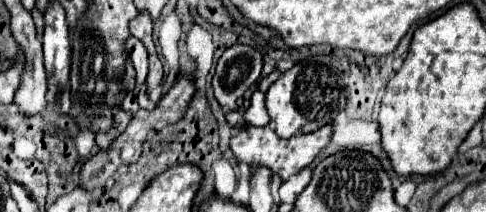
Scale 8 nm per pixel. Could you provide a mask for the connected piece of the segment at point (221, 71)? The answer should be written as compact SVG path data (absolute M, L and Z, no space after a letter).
M232 45L218 59L212 79L214 95L224 111L236 111L240 97L258 81L262 55L248 45Z

